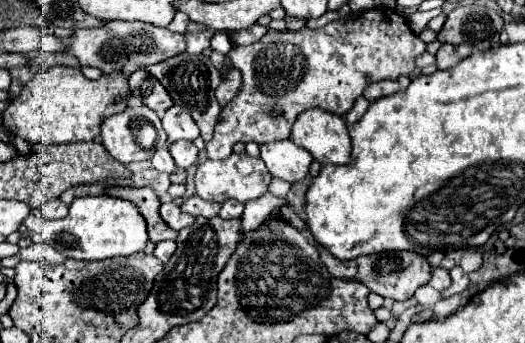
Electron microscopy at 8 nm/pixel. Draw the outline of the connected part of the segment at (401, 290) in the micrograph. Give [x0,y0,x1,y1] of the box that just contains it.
[317,244,431,300]

